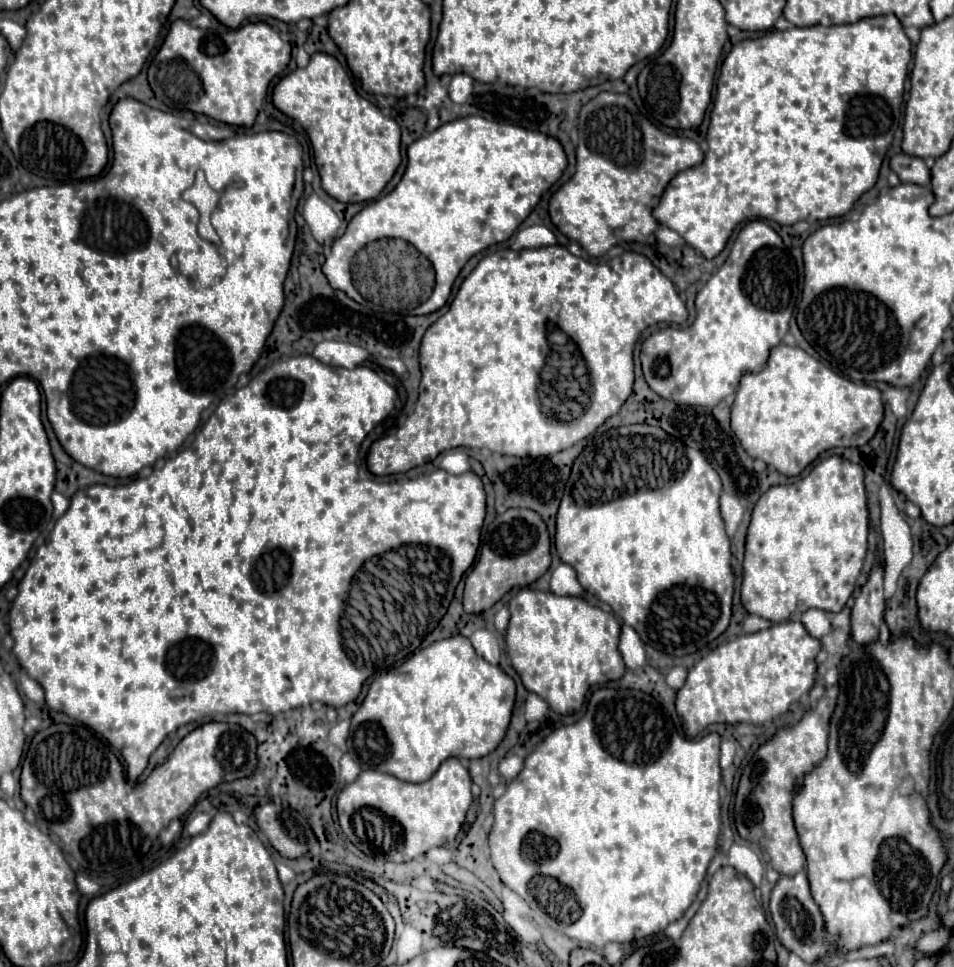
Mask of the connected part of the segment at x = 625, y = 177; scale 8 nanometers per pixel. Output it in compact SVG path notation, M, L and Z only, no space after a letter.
M600 92L580 108L576 174L550 198L552 224L598 258L618 240L654 244L658 222L652 216L666 184L682 170L702 162L698 142L656 128L628 94Z

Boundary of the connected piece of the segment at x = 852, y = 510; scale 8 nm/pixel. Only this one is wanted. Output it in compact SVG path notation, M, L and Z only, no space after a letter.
M828 456L826 460L818 462L808 476L800 478L794 484L778 484L772 486L770 490L766 490L754 510L752 510L752 520L748 526L748 536L746 536L746 552L744 552L744 580L742 580L742 606L746 608L746 612L762 616L770 622L784 622L790 618L798 618L802 612L806 612L808 608L820 608L820 610L828 610L828 612L840 612L844 608L844 604L848 602L848 598L852 596L854 588L856 588L856 578L862 570L864 564L864 556L868 550L868 504L866 504L866 490L864 490L864 472L858 464L844 460L840 456Z

